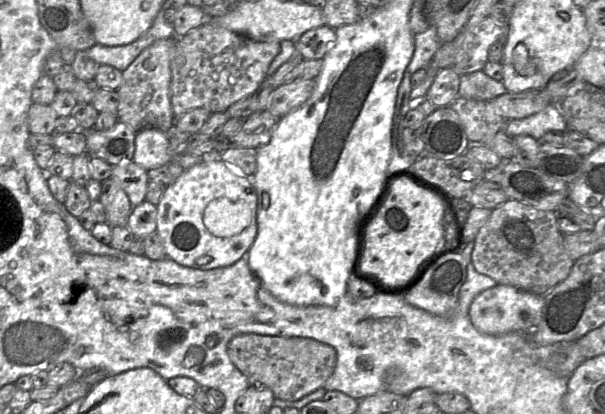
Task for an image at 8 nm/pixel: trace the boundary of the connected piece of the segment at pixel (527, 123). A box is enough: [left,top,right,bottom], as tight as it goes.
[504,103,567,140]

